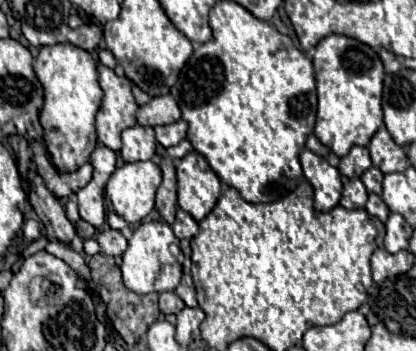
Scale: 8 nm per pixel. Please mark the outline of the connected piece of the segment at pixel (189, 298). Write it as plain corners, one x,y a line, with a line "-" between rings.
186,264
186,268
184,268
182,282
180,282
180,286
178,286
174,292
184,300
186,306
198,306
198,304
196,304
196,290
194,290
194,284
192,284
192,276
190,276
188,264

